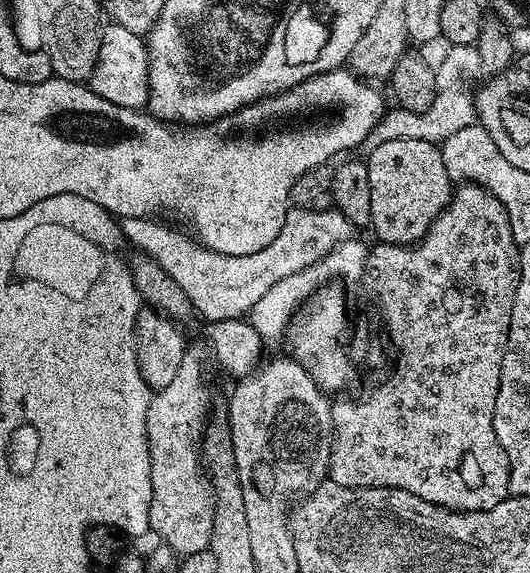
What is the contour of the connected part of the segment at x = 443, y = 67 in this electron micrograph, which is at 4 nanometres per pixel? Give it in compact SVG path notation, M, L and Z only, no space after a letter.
M454 45L450 46L447 50L447 53L443 59L443 62L438 62L437 72L435 74L435 95L434 101L426 109L425 112L413 112L405 111L398 107L393 107L384 112L384 115L373 127L373 131L369 133L362 141L360 145L360 152L362 154L371 153L373 150L376 150L377 147L381 146L382 143L388 142L392 139L423 139L426 142L433 142L435 144L442 143L449 135L453 135L467 126L476 124L478 113L475 107L475 96L472 90L467 90L465 84L461 81L469 80L471 77L477 77L481 72L481 63L477 47L474 45Z

